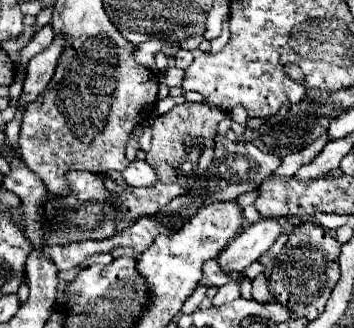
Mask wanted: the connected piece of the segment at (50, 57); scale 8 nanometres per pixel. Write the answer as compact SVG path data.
M54 37L50 47L46 47L42 53L34 55L32 61L28 63L26 69L26 79L24 79L24 89L20 95L20 103L26 105L28 101L36 101L36 97L48 87L52 73L56 71L60 53L64 49L64 37Z

